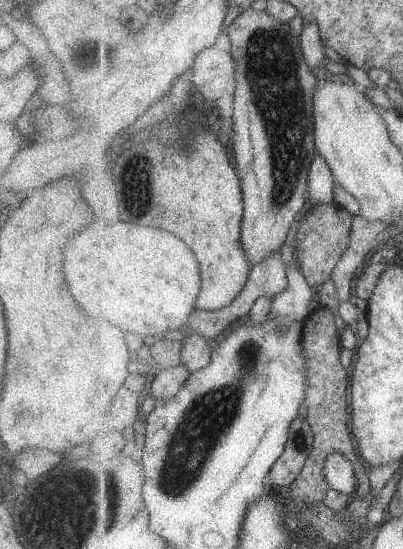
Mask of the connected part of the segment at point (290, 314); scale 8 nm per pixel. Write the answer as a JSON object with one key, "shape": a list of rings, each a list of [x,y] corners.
{"shape":[[[292,256],[287,266],[288,286],[273,298],[271,314],[282,329],[288,329],[298,321],[304,321],[311,314],[310,299],[316,298],[317,292],[306,282],[304,273]]]}

